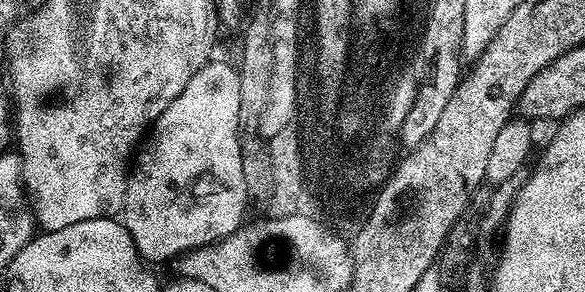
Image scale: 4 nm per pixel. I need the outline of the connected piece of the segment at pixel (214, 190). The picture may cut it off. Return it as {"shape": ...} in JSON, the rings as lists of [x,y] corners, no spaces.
{"shape":[[[210,60],[201,70],[194,72],[190,84],[182,88],[182,92],[151,127],[143,143],[144,151],[142,146],[135,155],[134,165],[128,175],[122,221],[145,263],[171,263],[188,250],[209,246],[230,237],[245,221],[244,205],[248,202],[248,186],[244,183],[246,157],[238,150],[236,133],[239,110],[238,70],[235,65],[227,66],[224,62],[216,61]]]}

